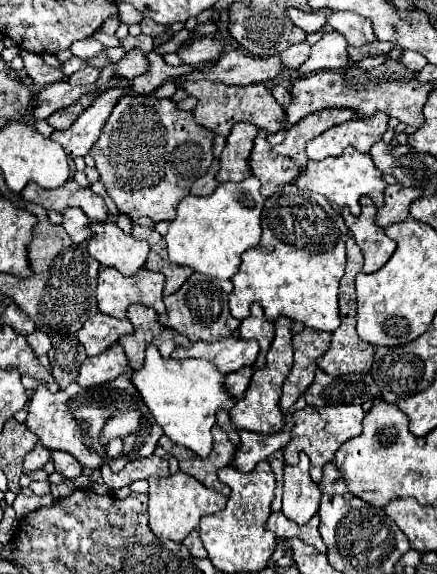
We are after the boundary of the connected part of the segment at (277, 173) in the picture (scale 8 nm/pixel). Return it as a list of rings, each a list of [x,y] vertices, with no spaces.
[[[258,135],[254,141],[254,149],[250,155],[252,175],[262,181],[262,195],[270,197],[282,189],[284,183],[292,183],[298,175],[298,163],[294,159],[276,155],[272,151],[266,135]]]

